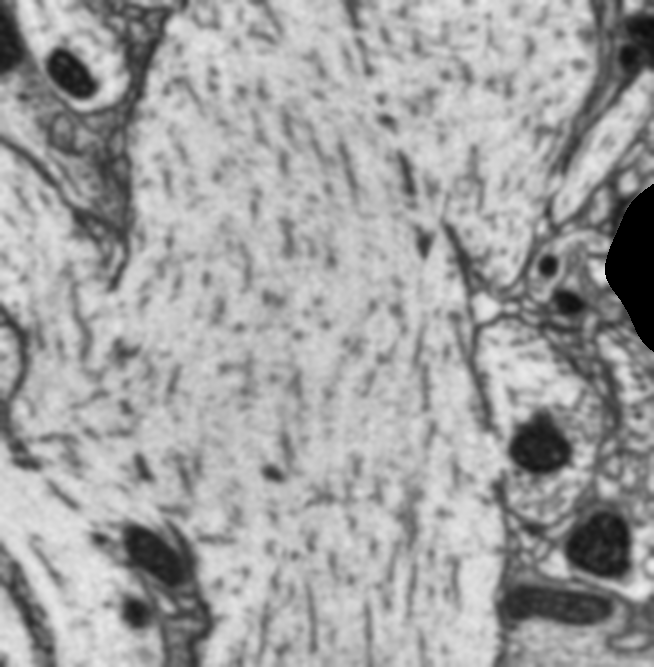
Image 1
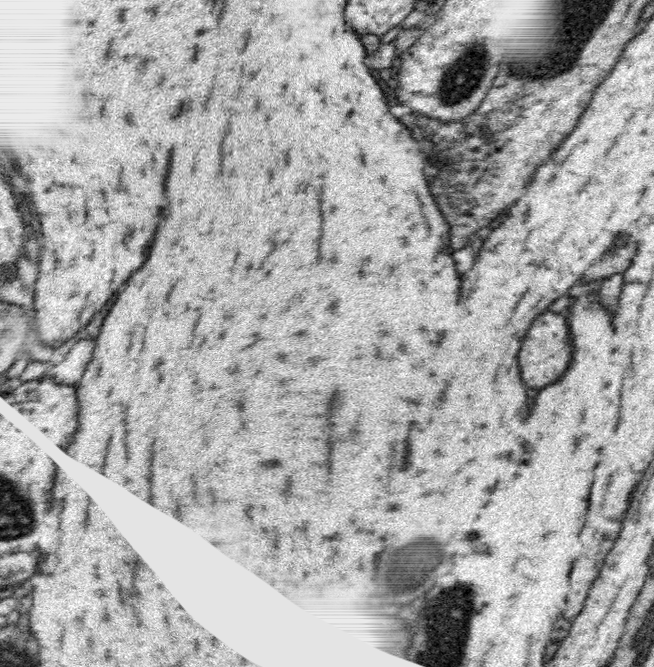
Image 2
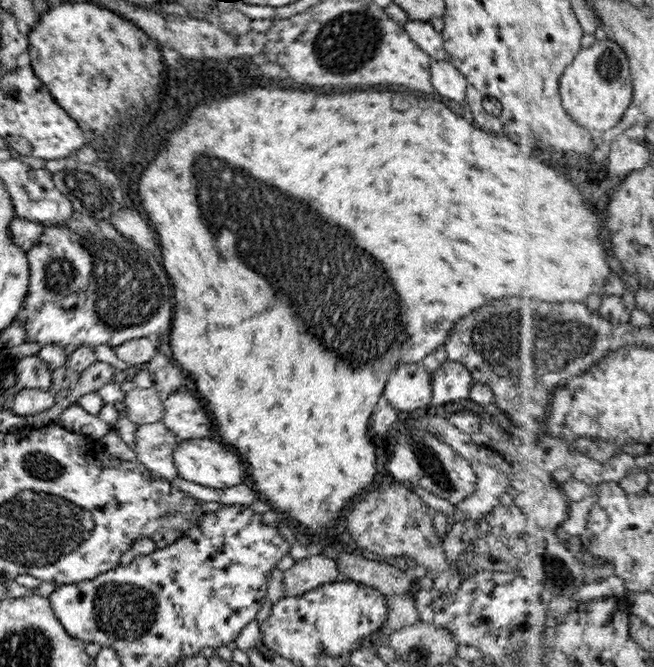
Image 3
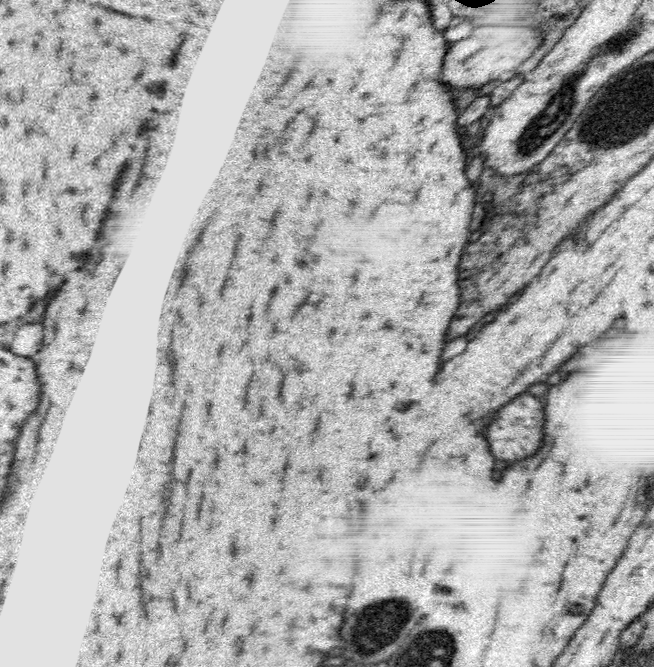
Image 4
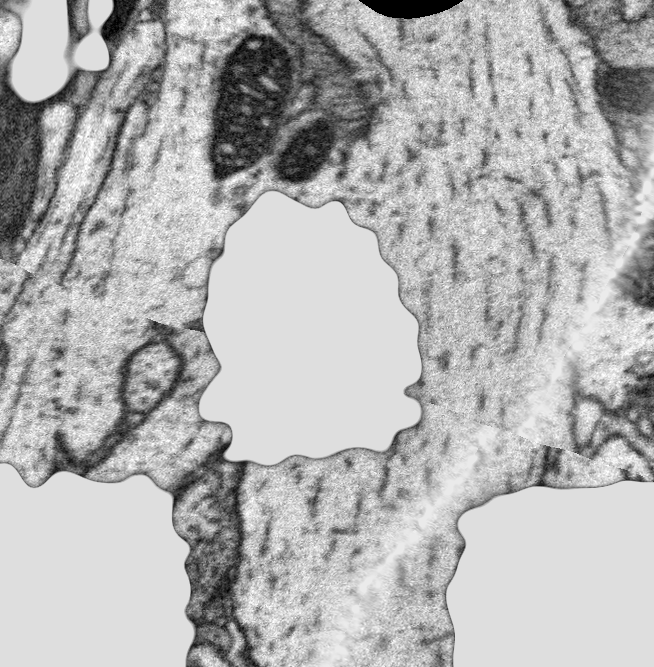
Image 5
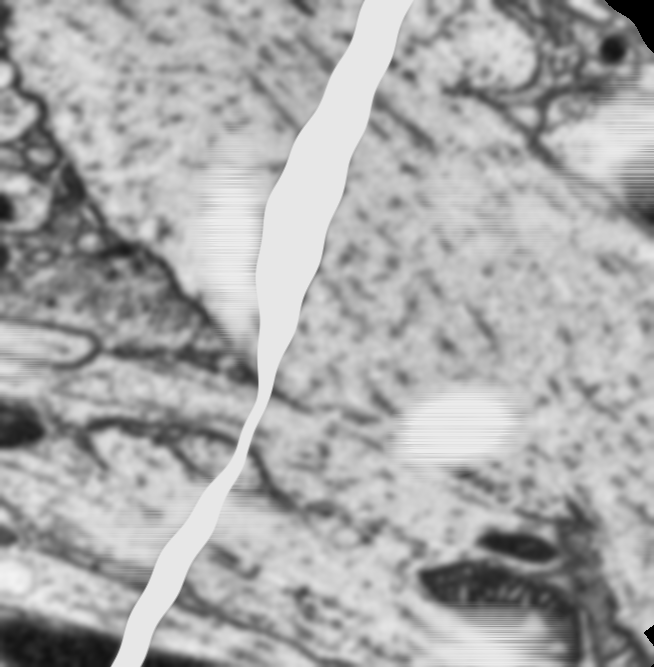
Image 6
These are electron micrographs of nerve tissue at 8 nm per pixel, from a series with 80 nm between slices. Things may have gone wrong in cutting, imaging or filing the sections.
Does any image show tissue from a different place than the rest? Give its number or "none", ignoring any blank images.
3

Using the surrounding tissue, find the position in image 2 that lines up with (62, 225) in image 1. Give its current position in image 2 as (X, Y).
(530, 212)

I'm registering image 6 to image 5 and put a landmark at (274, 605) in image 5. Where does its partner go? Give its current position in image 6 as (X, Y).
(128, 196)

